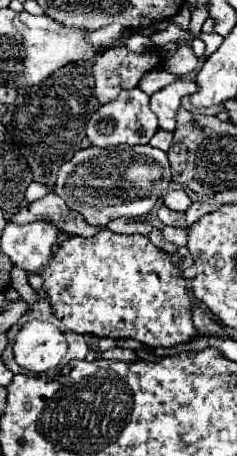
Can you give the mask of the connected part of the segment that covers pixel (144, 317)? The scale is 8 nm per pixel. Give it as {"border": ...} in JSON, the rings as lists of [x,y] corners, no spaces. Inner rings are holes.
{"border":[[[100,229],[96,235],[92,237],[68,237],[58,249],[56,253],[52,255],[52,261],[48,261],[48,265],[40,271],[40,277],[42,277],[42,289],[46,291],[48,295],[48,301],[52,305],[52,313],[56,319],[60,319],[64,323],[64,327],[68,327],[70,331],[74,333],[80,333],[80,335],[96,335],[96,337],[112,337],[112,339],[136,339],[148,347],[172,347],[172,345],[178,345],[178,343],[186,343],[192,335],[196,335],[196,329],[194,329],[194,323],[192,323],[192,313],[190,313],[190,297],[188,297],[188,279],[182,279],[180,277],[180,271],[172,265],[172,257],[164,251],[160,251],[158,247],[154,247],[148,237],[142,237],[142,235],[118,235],[118,233],[112,233],[110,229]]]}

